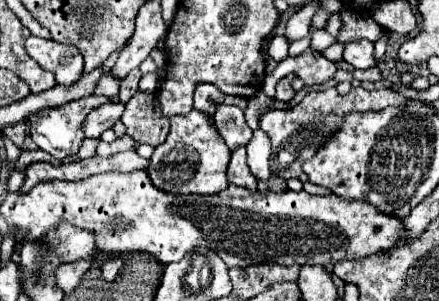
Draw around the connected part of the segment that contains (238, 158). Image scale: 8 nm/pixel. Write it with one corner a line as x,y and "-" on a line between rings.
239,147
231,153
231,161
227,167
227,179
229,179
229,183
245,187
251,193
257,191
257,179
253,179
253,175
249,175
249,167
245,163
245,147

